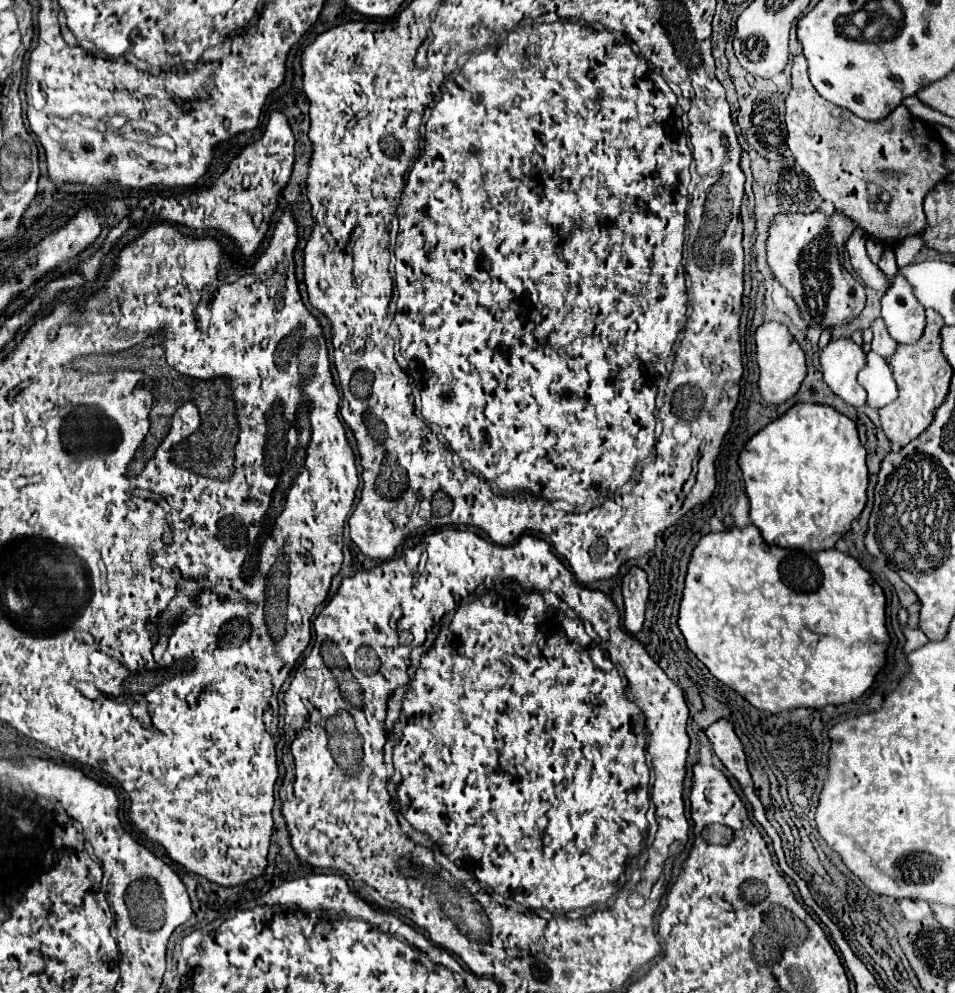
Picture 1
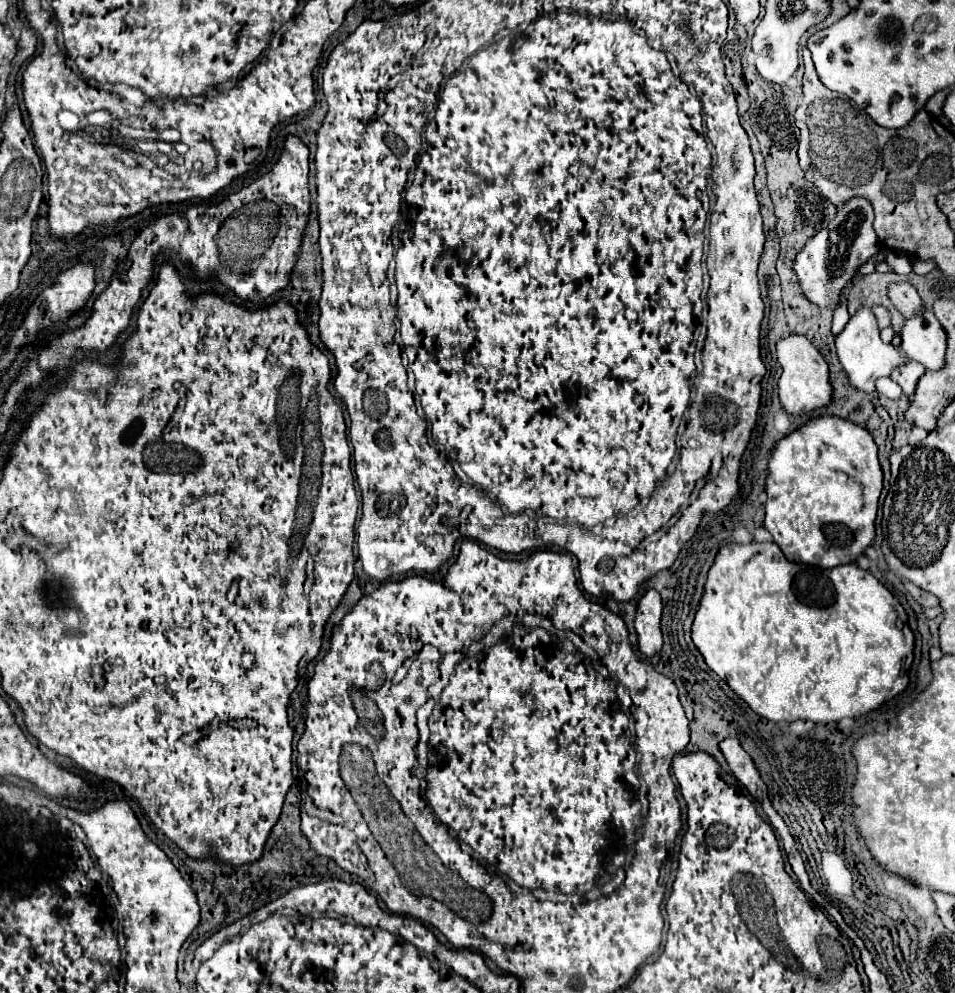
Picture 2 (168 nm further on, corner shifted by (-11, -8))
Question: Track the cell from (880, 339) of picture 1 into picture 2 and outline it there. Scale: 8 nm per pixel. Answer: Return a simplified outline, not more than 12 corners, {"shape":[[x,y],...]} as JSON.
{"shape":[[906,362],[890,378],[898,382],[902,392],[910,398],[920,376],[926,370],[922,364]]}

